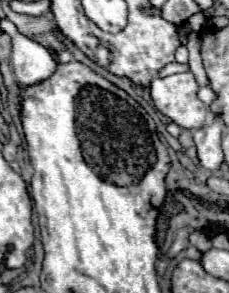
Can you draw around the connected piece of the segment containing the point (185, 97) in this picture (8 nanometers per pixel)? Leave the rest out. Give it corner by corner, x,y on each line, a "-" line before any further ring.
190,72
154,78
150,96
154,106
182,128
200,128
206,122
206,104
196,96
198,84

